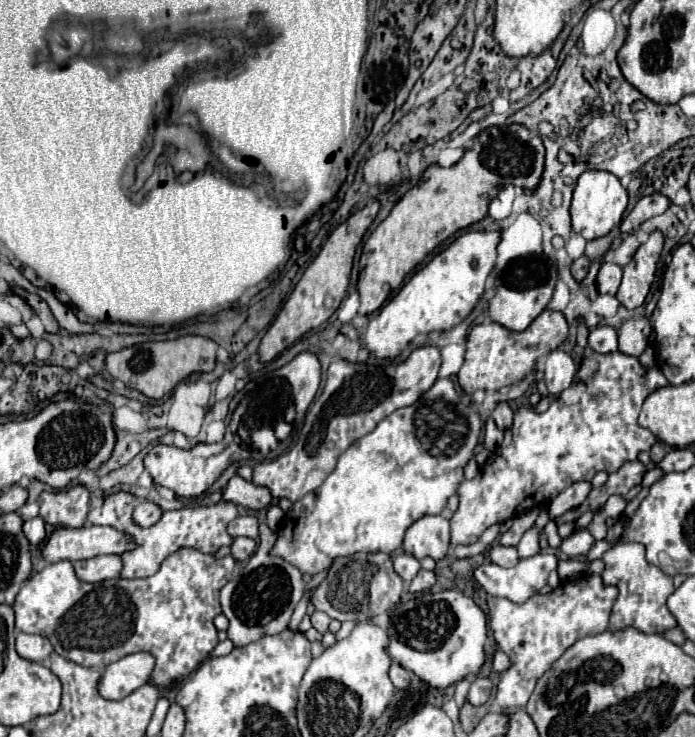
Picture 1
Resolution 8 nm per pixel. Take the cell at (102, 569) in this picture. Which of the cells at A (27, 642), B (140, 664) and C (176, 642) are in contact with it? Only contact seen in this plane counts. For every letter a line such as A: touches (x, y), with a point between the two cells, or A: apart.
A: apart
B: apart
C: touches (88, 581)

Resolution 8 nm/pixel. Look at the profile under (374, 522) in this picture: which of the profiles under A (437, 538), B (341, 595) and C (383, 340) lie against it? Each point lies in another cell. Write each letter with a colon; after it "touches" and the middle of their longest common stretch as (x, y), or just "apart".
A: touches (413, 522)
B: touches (360, 551)
C: apart

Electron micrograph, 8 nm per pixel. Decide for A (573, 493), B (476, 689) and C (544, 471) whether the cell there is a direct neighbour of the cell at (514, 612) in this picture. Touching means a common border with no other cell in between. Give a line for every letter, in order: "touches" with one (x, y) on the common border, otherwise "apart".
A: apart
B: touches (493, 690)
C: apart

